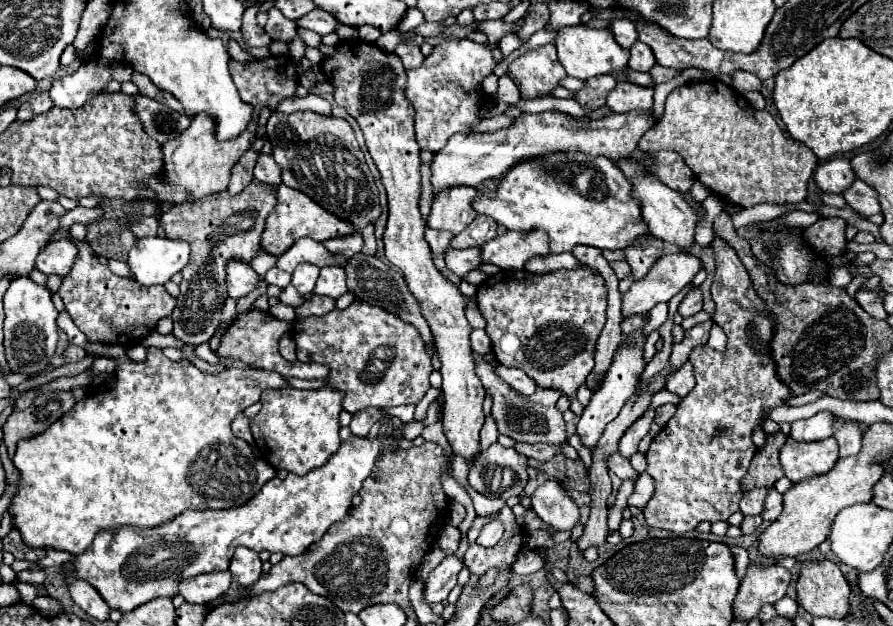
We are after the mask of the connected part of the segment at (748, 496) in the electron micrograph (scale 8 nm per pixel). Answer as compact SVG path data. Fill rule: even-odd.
M758 488L758 490L750 490L742 496L740 500L740 512L744 516L750 516L750 514L760 514L762 512L762 504L764 504L764 498L766 498L768 490L766 488Z

